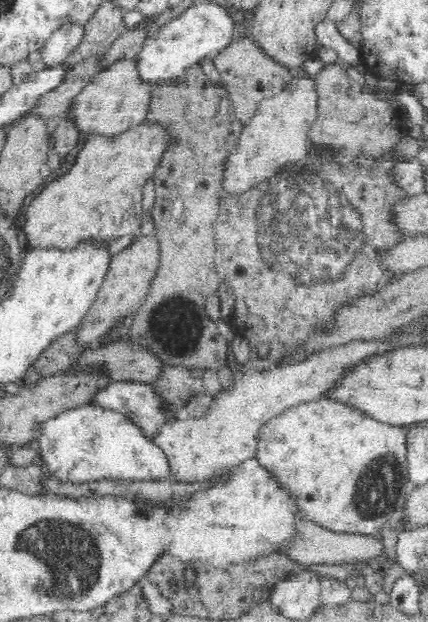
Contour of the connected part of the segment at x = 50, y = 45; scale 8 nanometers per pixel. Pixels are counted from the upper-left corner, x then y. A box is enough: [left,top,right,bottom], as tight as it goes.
[41,22,84,67]

